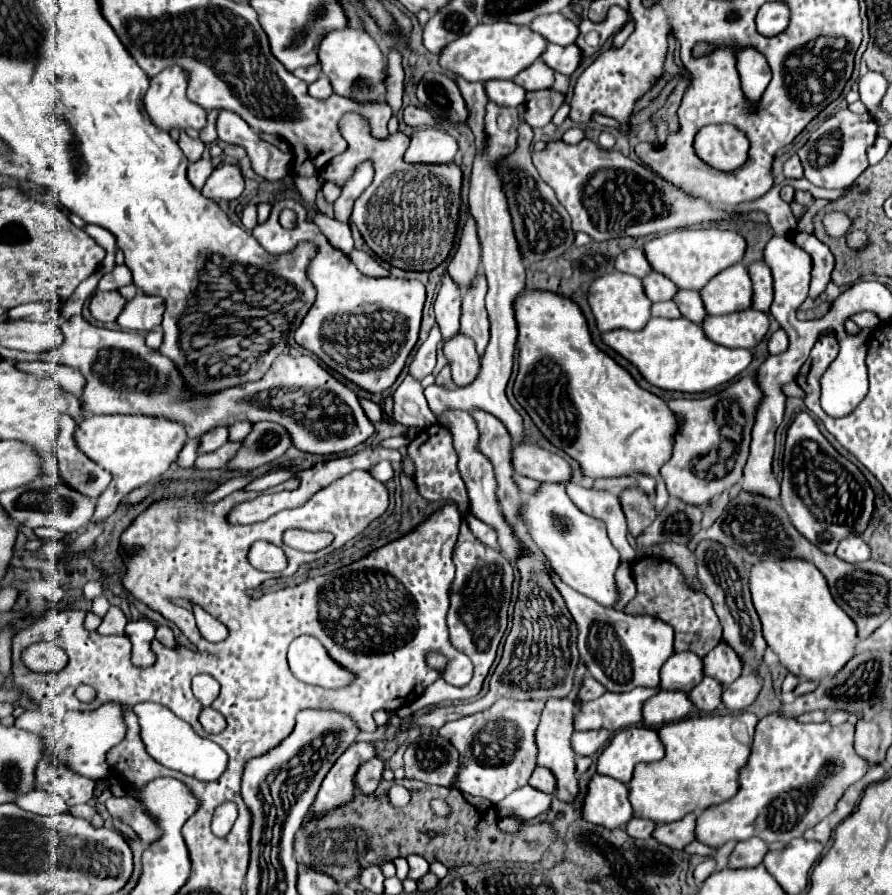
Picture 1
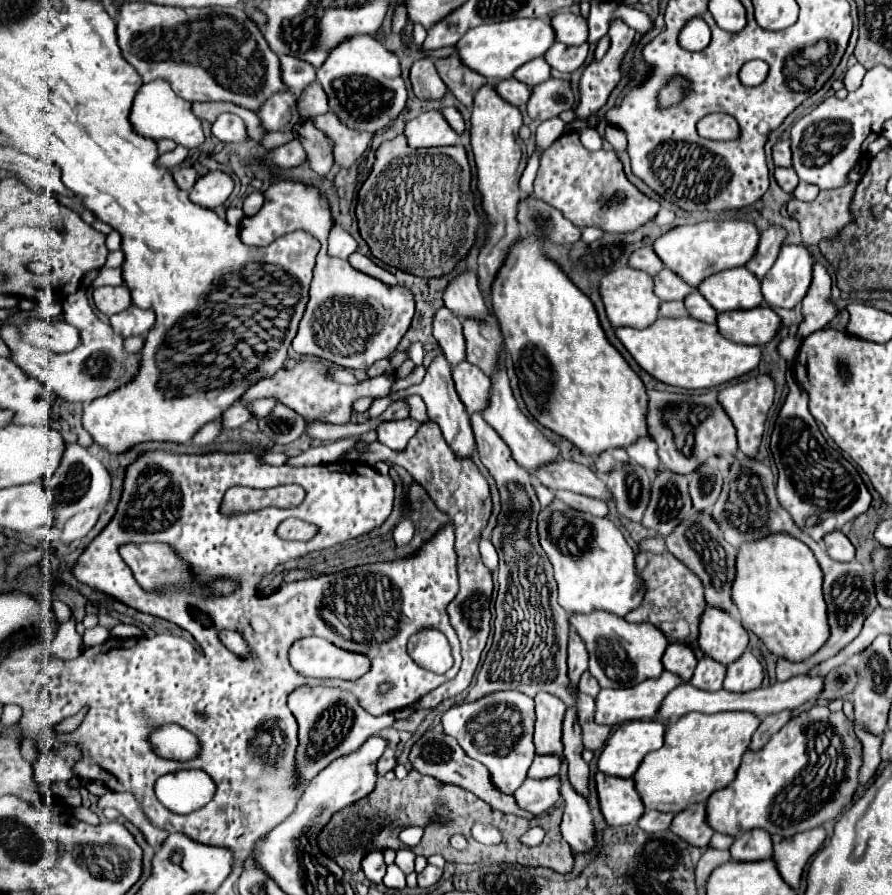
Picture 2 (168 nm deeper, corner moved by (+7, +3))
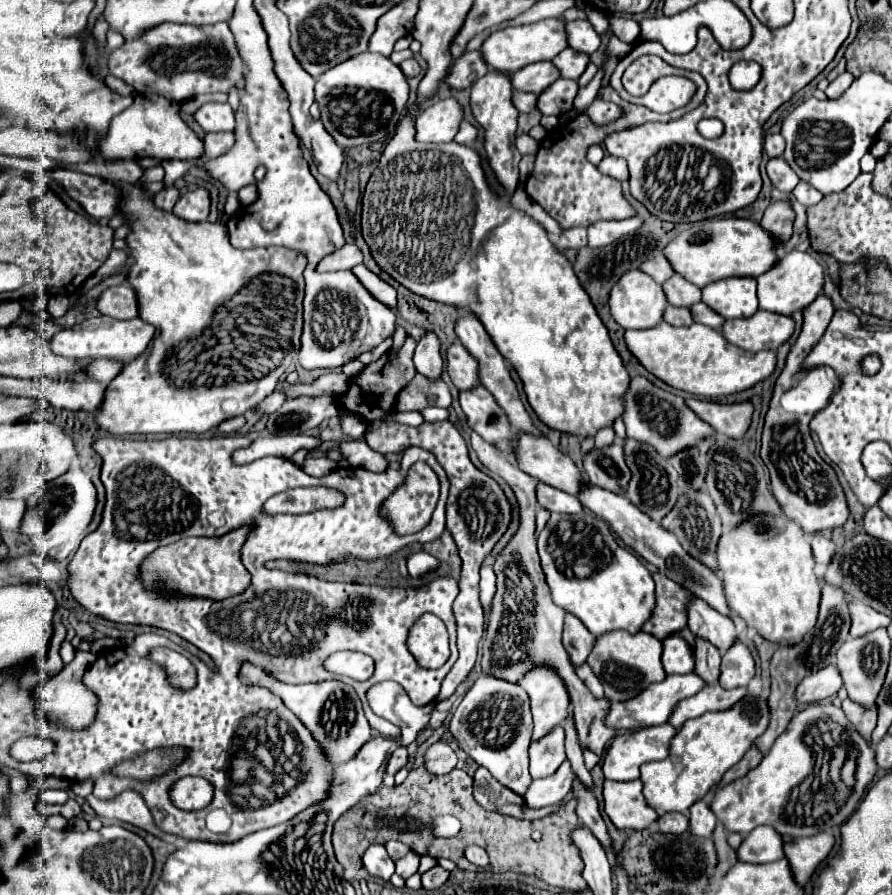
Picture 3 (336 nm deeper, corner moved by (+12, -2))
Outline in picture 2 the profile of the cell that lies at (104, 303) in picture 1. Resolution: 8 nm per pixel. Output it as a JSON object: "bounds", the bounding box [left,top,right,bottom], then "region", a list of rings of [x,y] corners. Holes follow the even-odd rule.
{"bounds":[93,285,131,317],"region":[[[121,285],[121,287],[97,287],[93,291],[93,301],[101,313],[111,317],[111,315],[121,313],[123,309],[127,309],[131,305],[131,295],[129,295],[129,289],[125,285]]]}

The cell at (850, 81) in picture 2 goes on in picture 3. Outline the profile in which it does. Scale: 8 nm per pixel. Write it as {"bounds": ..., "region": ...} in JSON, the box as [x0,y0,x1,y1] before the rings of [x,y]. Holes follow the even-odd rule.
{"bounds":[824,72,854,98],"region":[[[844,72],[844,74],[840,74],[834,82],[830,82],[828,84],[828,88],[824,90],[826,92],[826,96],[828,98],[840,98],[842,94],[844,94],[844,90],[852,84],[852,80],[854,80],[854,76],[850,74],[850,72]]]}

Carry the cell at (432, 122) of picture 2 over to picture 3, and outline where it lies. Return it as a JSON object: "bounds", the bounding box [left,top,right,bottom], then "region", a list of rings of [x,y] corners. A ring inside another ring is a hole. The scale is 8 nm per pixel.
{"bounds":[416,98,464,142],"region":[[[444,98],[426,108],[416,120],[418,142],[452,142],[460,124],[464,122],[464,110],[456,98]]]}

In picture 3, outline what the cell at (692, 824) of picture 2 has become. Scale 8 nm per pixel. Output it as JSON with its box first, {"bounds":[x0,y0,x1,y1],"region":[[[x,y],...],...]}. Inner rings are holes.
{"bounds":[690,800,716,838],"region":[[[700,800],[696,804],[692,804],[690,808],[690,828],[694,834],[708,838],[712,836],[712,830],[716,826],[716,816],[710,810],[710,804],[706,800]]]}

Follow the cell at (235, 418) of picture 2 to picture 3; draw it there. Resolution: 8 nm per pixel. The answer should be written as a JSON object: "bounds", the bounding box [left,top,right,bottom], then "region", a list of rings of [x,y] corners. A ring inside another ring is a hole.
{"bounds":[258,392,286,414],"region":[[[272,392],[268,398],[262,400],[262,404],[258,404],[258,408],[262,412],[266,412],[266,414],[272,414],[272,412],[276,412],[282,406],[284,400],[286,400],[286,394],[284,392]]]}

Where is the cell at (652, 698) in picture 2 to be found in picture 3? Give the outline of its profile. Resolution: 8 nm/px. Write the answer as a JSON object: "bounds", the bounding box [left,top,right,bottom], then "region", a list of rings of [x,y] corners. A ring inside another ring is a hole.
{"bounds":[606,674,706,730],"region":[[[672,674],[666,676],[662,682],[648,686],[642,694],[638,694],[636,698],[628,700],[628,702],[616,702],[610,706],[610,712],[606,716],[606,726],[616,728],[616,730],[636,730],[636,728],[648,728],[648,726],[660,726],[664,722],[668,722],[668,718],[672,716],[676,704],[680,700],[686,700],[694,694],[698,694],[702,688],[706,686],[706,682],[698,676],[698,674]]]}

